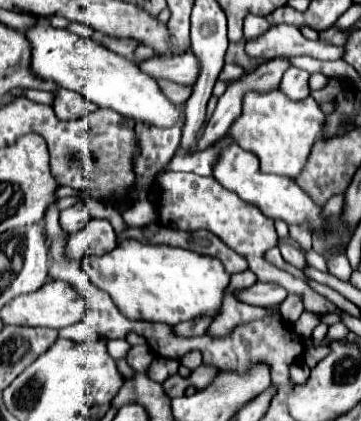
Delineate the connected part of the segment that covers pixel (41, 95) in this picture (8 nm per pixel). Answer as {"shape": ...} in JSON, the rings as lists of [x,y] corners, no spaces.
{"shape":[[[24,89],[24,95],[32,98],[34,102],[48,104],[48,106],[52,106],[52,102],[54,102],[54,92],[46,92],[46,90]]]}

